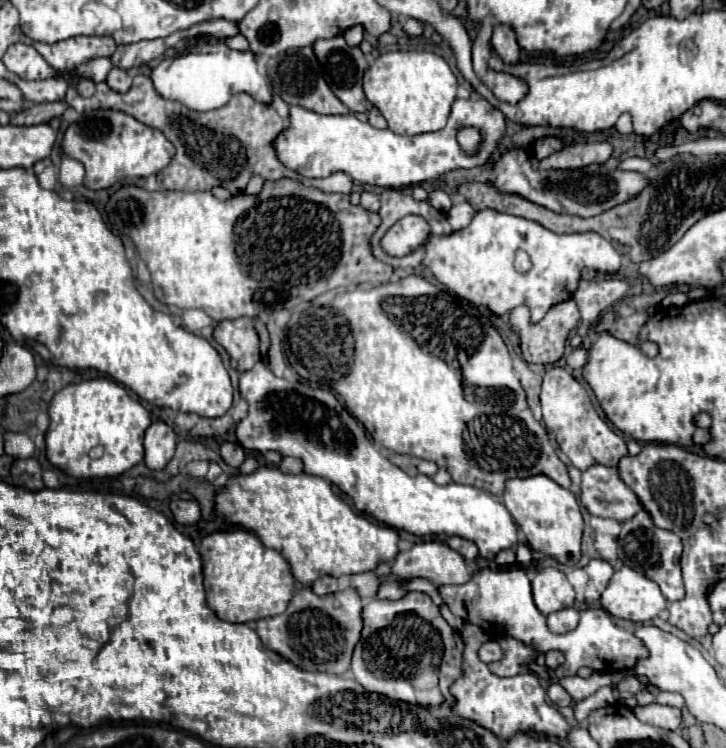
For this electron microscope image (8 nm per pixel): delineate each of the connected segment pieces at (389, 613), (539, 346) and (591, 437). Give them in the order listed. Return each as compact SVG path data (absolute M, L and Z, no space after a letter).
M410 591L400 601L372 599L364 611L362 639L354 649L352 673L354 679L368 691L380 693L390 699L416 703L416 689L412 677L422 671L422 667L436 667L440 671L440 691L448 705L454 705L450 695L450 685L462 677L462 657L464 641L458 631L444 621L440 609L432 603L426 593Z
M570 299L570 301L564 301L564 303L558 303L554 305L548 315L538 321L538 323L530 323L530 317L528 317L528 307L526 305L520 305L516 307L512 313L510 313L510 323L512 323L512 329L520 335L520 349L522 349L522 355L528 363L556 363L562 353L564 353L564 347L566 347L566 341L568 341L568 333L576 327L580 319L580 313L578 313L578 307L576 303Z
M560 367L550 369L544 375L542 393L540 393L540 405L542 405L542 419L546 427L554 433L556 443L560 445L562 453L568 455L574 467L580 471L586 471L590 465L616 465L624 455L628 455L626 443L620 435L616 435L606 421L596 413L584 385L580 385L570 373L566 373Z

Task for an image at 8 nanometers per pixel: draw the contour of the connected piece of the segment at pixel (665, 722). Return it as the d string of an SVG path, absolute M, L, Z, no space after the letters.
M650 703L646 707L636 707L634 713L642 723L648 723L654 727L662 727L662 729L670 729L670 731L676 731L680 727L680 709L676 709L676 707Z

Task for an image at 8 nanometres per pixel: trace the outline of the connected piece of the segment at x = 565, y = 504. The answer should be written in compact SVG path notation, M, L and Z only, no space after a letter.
M536 475L528 479L510 479L504 491L504 505L512 517L520 523L528 545L544 555L554 557L562 565L576 565L580 561L580 541L584 531L584 521L580 505L572 491L560 487L546 475Z

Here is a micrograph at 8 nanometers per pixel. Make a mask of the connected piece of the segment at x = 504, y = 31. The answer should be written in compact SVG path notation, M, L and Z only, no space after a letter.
M498 25L494 27L494 35L492 35L492 49L498 53L498 57L508 63L514 65L518 63L520 55L520 47L516 43L516 35L508 25Z

